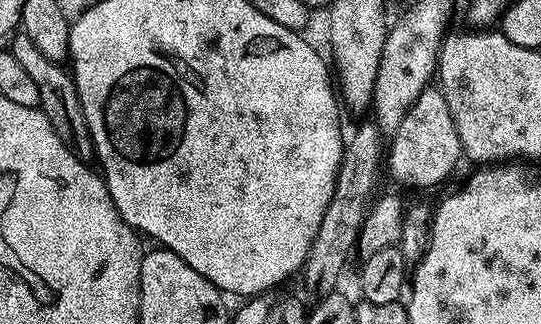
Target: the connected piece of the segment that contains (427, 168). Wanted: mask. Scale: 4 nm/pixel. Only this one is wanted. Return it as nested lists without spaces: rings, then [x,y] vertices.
[[[430,85],[411,105],[397,131],[392,132],[392,141],[387,147],[387,171],[401,181],[409,181],[423,187],[441,183],[463,159],[461,138],[457,132],[455,117],[445,100],[445,94]]]

